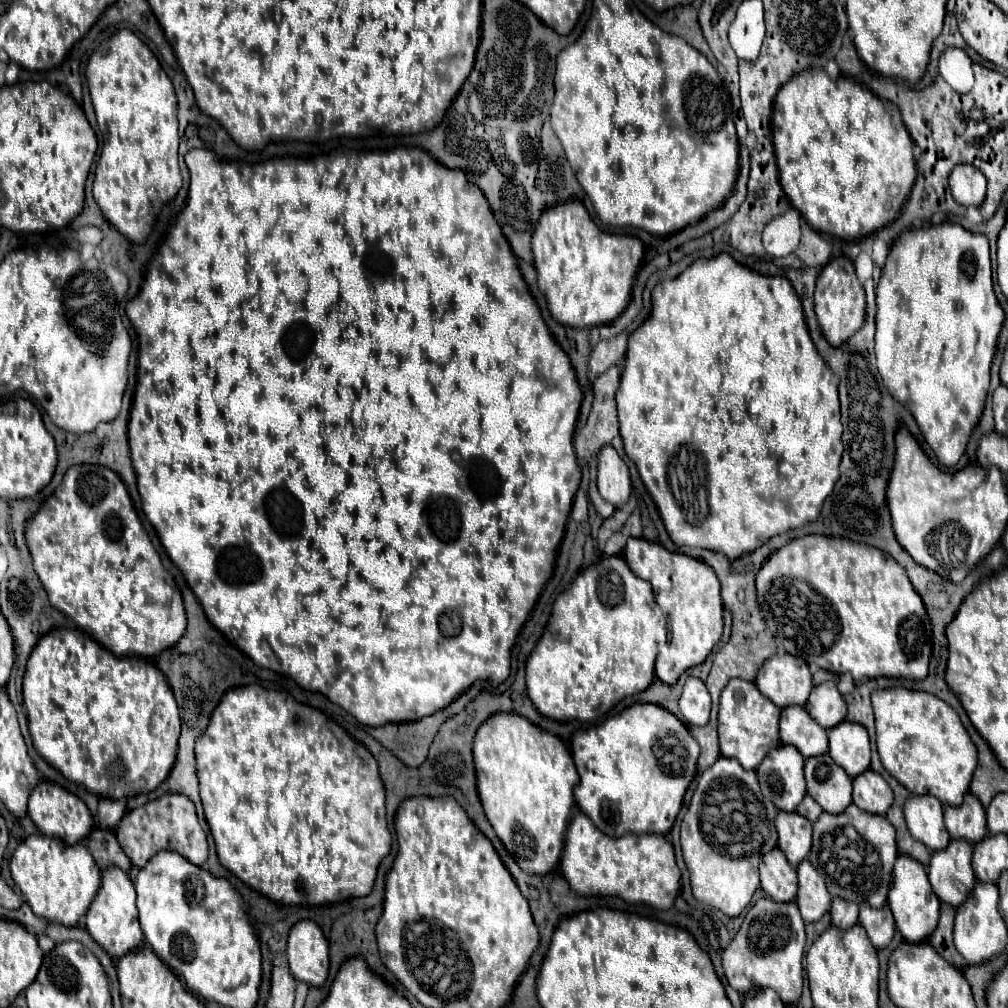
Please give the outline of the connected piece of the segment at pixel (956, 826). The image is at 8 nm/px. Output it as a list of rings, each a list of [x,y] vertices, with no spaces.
[[[967,792],[961,806],[945,810],[945,828],[955,840],[967,840],[969,844],[981,842],[987,836],[987,820],[981,802]]]

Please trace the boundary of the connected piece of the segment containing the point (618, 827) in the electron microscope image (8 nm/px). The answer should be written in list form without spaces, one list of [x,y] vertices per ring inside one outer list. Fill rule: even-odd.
[[[637,702],[597,726],[575,732],[571,740],[571,754],[581,778],[575,786],[575,800],[581,812],[587,814],[603,834],[621,836],[629,830],[639,834],[667,834],[681,810],[683,796],[695,778],[699,744],[693,740],[687,726],[671,712],[657,704]]]

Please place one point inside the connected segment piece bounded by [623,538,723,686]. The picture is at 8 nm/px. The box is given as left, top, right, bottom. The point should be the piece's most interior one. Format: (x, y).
(687, 591)

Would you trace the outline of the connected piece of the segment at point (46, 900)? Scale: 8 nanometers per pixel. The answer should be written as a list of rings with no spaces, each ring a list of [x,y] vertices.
[[[43,834],[25,838],[17,846],[9,866],[15,884],[21,888],[31,910],[37,916],[63,926],[79,926],[101,886],[101,870],[93,864],[93,856],[89,856],[89,850],[83,844],[69,846]]]

